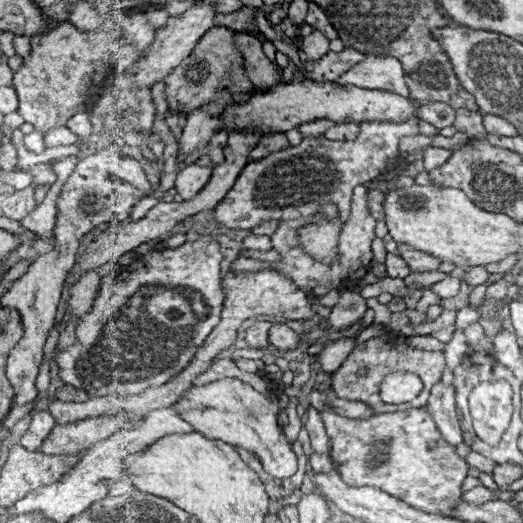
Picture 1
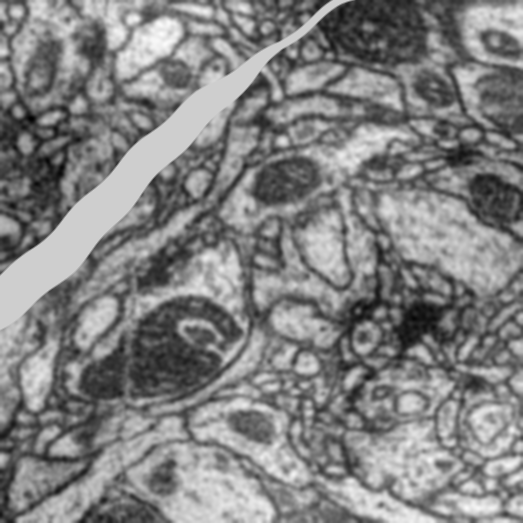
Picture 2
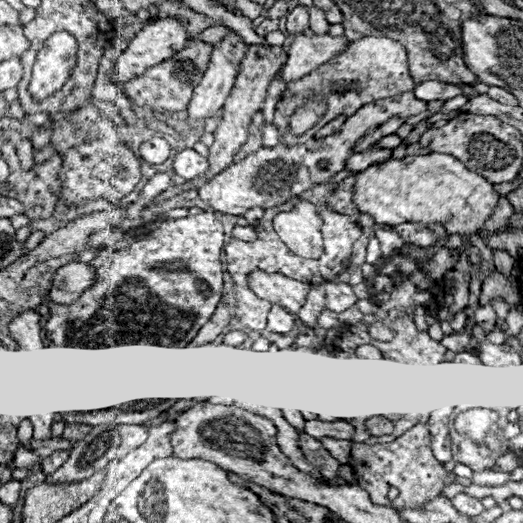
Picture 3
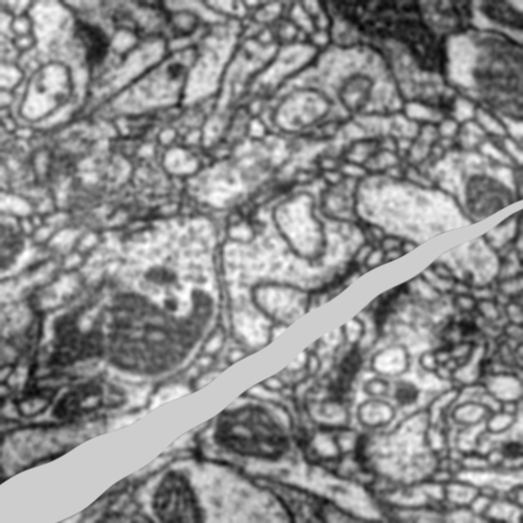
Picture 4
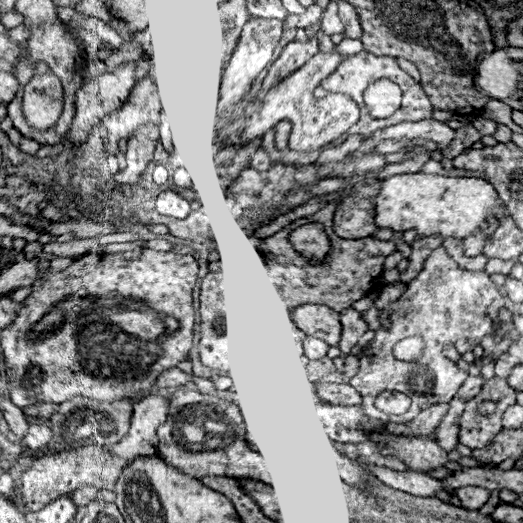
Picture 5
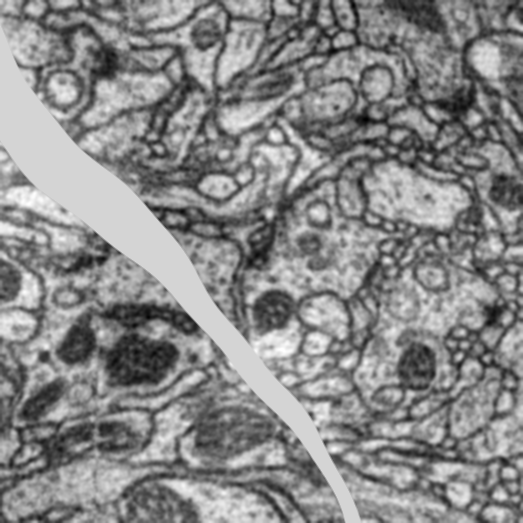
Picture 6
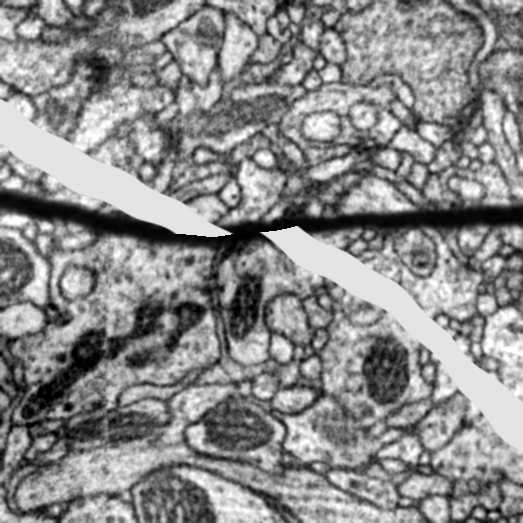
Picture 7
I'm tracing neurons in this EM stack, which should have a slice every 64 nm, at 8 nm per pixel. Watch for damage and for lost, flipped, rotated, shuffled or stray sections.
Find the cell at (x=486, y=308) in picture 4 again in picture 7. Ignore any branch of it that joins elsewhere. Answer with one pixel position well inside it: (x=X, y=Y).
(x=495, y=268)

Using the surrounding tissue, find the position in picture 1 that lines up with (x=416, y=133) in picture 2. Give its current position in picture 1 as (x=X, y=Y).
(x=417, y=123)

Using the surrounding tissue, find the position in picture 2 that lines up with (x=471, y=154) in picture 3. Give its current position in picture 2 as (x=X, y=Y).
(x=479, y=202)

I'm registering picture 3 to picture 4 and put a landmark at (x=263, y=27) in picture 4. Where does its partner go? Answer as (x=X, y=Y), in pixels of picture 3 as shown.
(x=273, y=28)

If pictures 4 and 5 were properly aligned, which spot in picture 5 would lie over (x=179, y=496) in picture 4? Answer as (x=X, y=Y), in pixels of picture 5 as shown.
(x=141, y=490)

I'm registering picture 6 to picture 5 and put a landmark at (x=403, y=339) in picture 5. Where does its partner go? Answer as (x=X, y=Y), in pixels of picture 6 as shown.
(x=405, y=326)

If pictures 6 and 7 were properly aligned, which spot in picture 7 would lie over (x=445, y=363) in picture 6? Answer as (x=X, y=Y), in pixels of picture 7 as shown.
(x=417, y=370)

